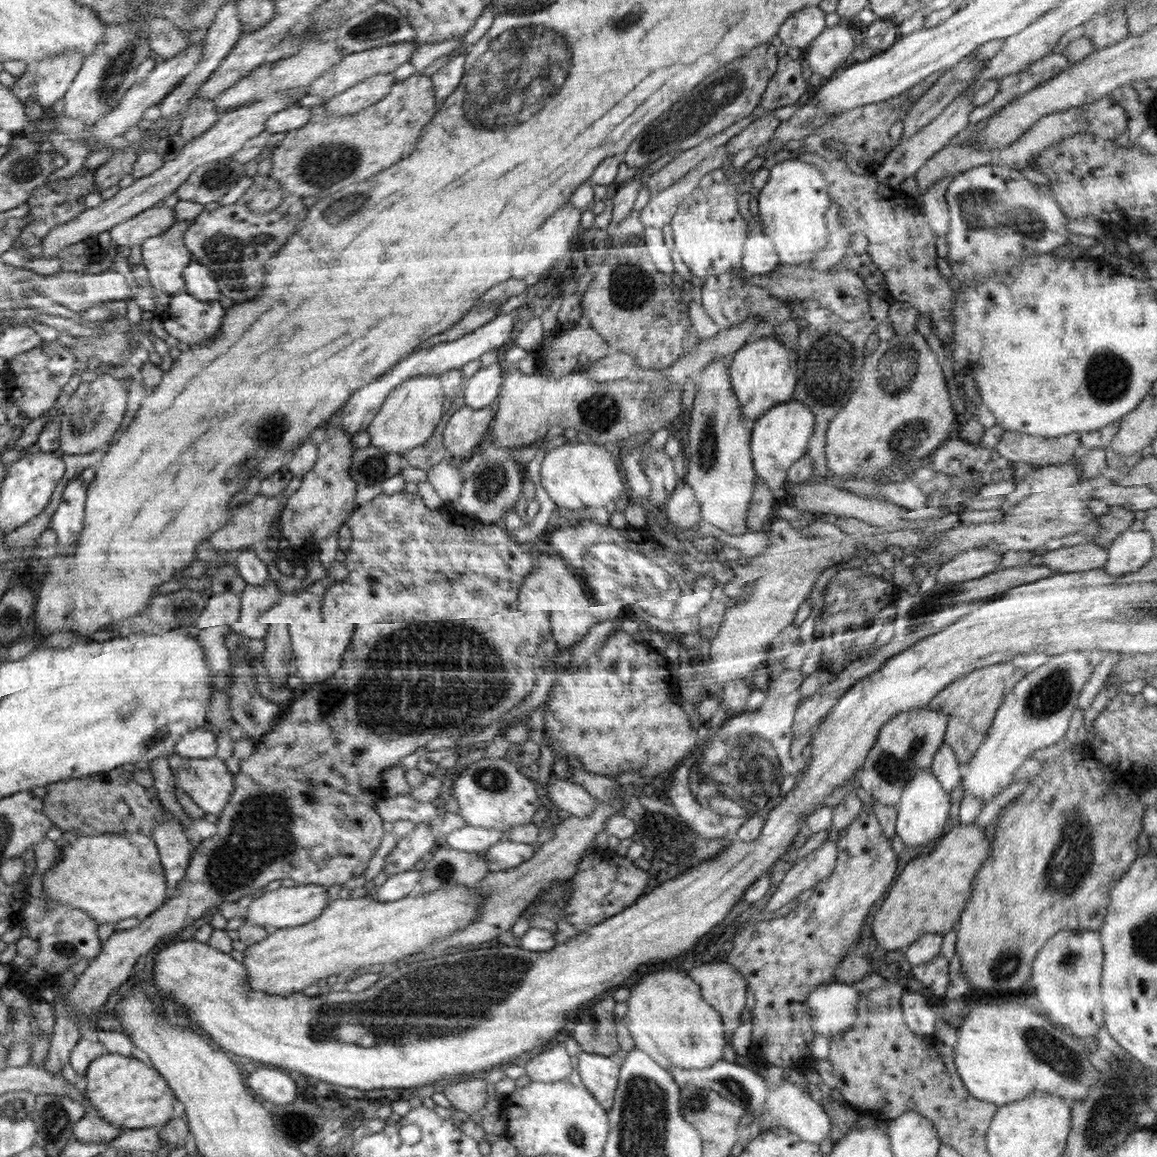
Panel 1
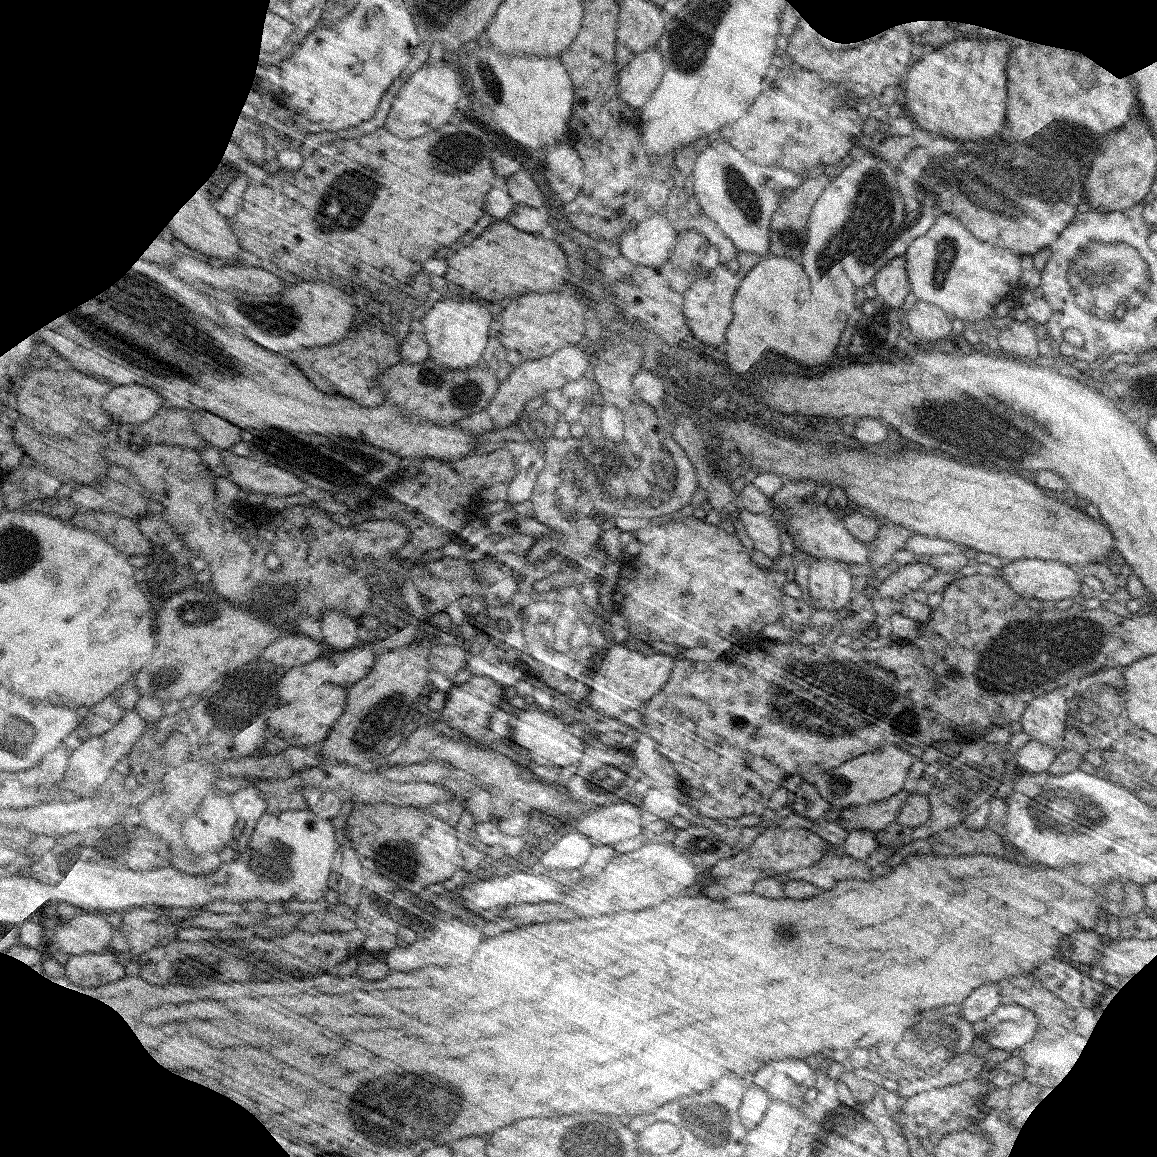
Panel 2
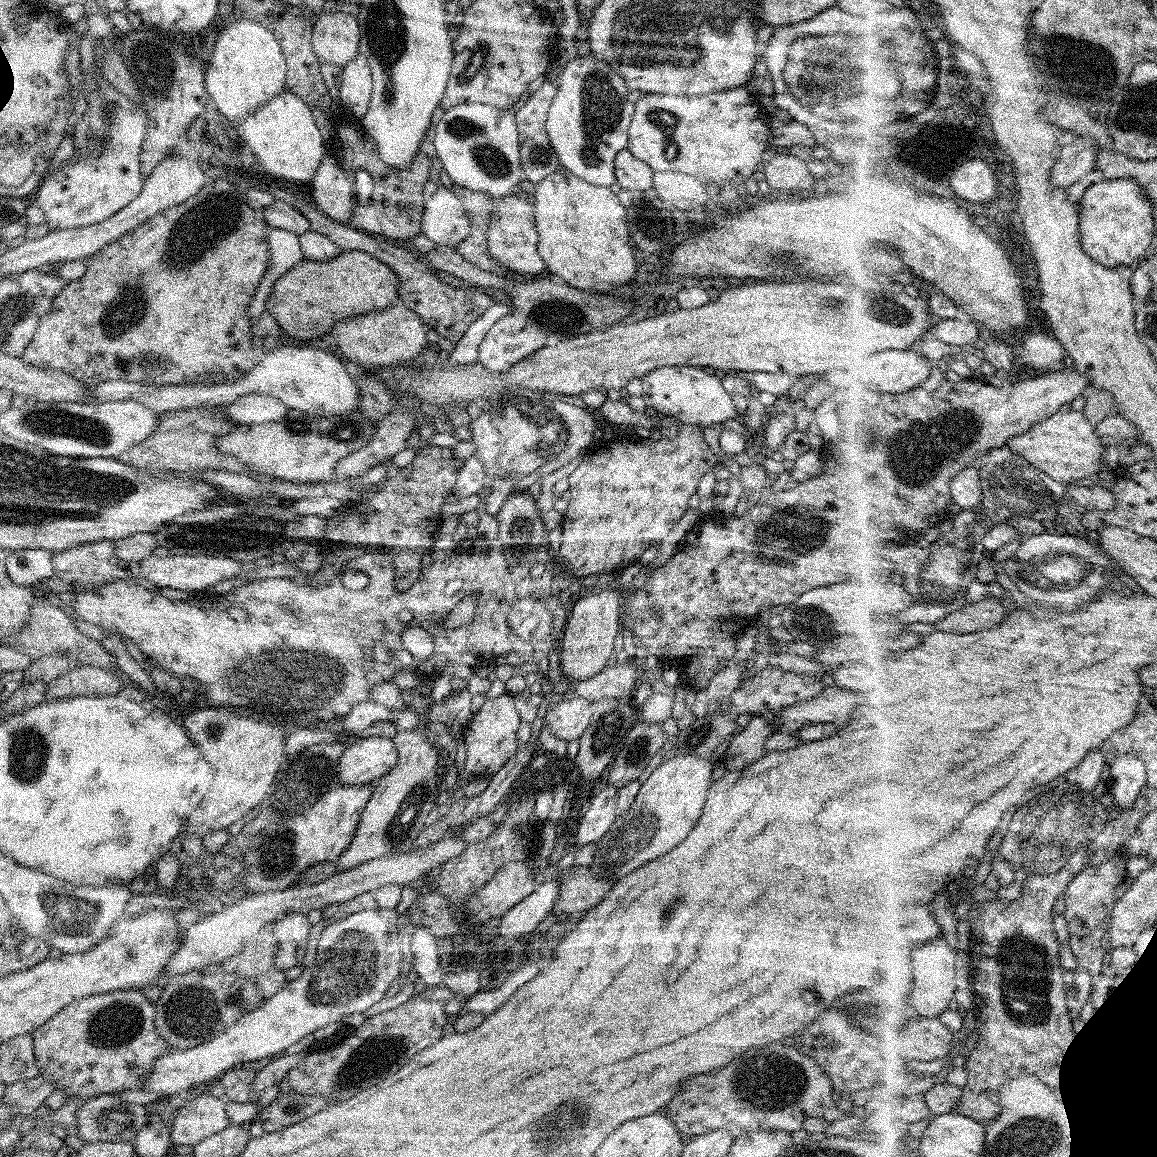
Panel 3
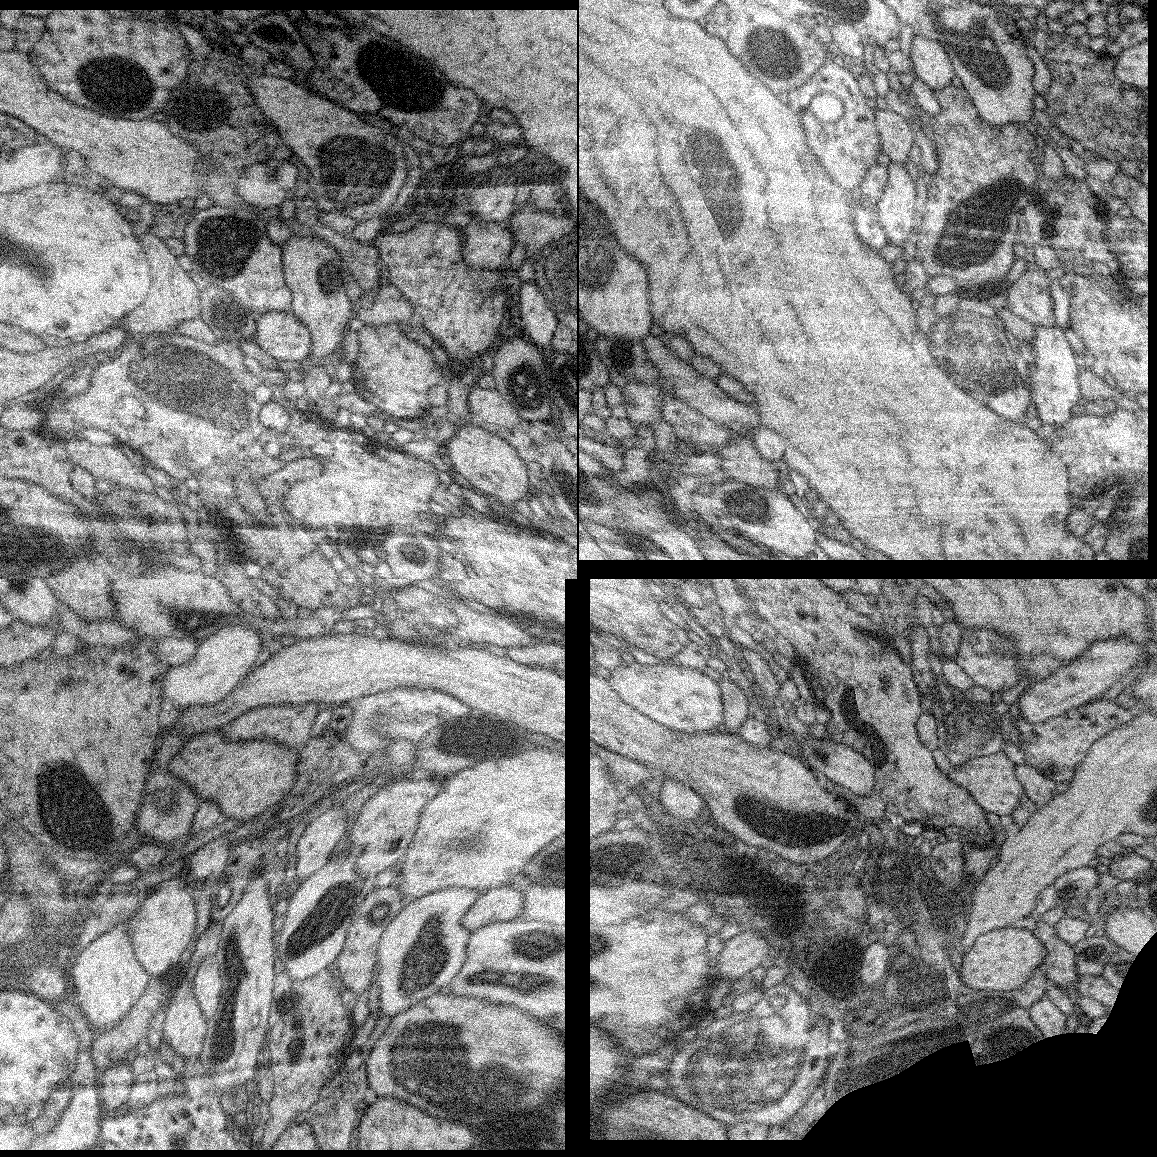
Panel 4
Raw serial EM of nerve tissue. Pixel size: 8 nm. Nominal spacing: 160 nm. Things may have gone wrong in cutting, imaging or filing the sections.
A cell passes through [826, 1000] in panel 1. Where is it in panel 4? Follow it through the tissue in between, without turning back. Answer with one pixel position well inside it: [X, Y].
[320, 837]

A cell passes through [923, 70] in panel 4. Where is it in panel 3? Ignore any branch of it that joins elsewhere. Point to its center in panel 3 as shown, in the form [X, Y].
[953, 1140]

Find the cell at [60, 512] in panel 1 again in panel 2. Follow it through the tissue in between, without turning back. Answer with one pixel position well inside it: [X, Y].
[978, 1004]

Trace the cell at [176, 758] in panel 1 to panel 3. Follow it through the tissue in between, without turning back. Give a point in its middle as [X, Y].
[965, 490]

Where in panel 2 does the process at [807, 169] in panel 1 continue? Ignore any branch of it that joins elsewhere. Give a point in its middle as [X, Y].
[210, 829]

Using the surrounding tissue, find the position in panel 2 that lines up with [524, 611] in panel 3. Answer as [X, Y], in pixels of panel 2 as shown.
[551, 621]

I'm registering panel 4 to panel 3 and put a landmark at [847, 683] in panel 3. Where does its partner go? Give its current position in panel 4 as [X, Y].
[772, 452]

